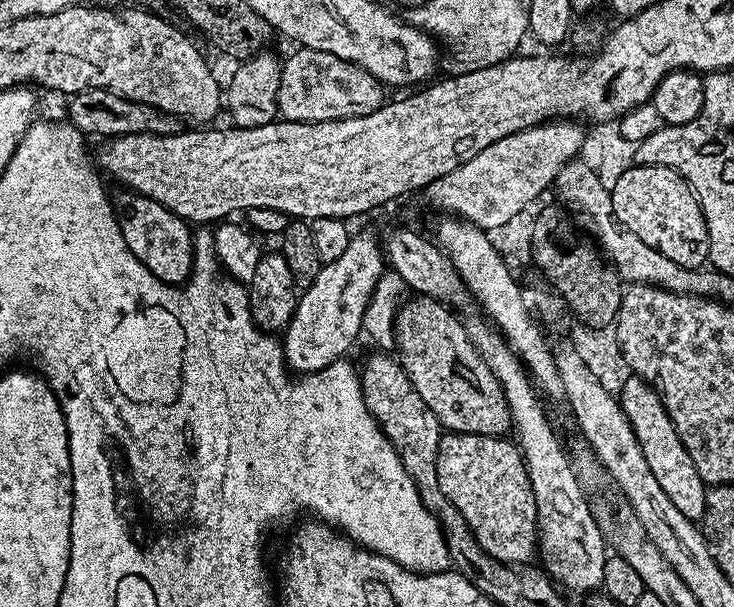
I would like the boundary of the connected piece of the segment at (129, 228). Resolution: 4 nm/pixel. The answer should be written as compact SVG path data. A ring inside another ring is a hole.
M124 190L120 197L115 197L114 211L130 254L134 254L134 258L138 258L138 262L142 262L142 266L146 266L146 270L150 270L150 274L154 274L154 278L163 284L183 285L192 274L194 232L188 229L184 221L187 219L181 213L171 212L153 198L131 190Z

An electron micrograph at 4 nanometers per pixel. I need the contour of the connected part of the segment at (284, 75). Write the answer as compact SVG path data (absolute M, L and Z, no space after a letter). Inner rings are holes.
M297 47L281 67L277 92L277 110L283 119L302 123L330 122L358 118L378 110L386 103L385 85L379 84L362 66L346 62L326 50Z

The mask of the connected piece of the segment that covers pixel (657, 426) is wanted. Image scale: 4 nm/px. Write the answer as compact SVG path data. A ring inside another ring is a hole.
M632 374L618 394L618 399L633 426L636 438L641 443L646 462L649 463L654 478L658 479L659 486L670 498L670 502L674 503L674 506L677 506L686 518L690 518L693 522L702 522L705 518L705 494L708 486L698 474L698 470L695 469L690 454L687 454L685 446L682 445L682 440L678 438L678 432L665 410L660 395L652 385Z

